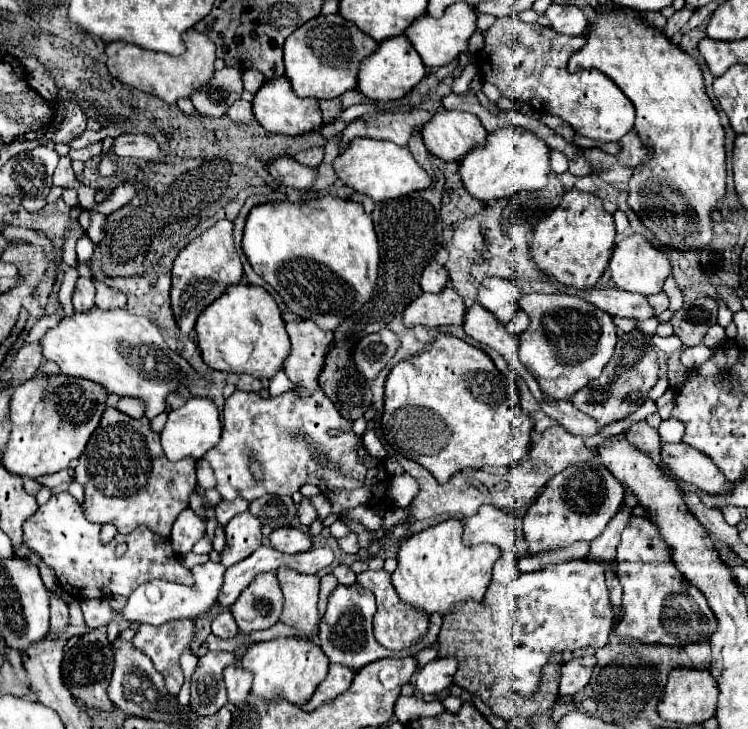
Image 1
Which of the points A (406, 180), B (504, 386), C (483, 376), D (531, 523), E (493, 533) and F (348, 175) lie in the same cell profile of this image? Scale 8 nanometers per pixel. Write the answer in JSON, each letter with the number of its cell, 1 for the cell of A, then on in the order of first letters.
{"A":1,"B":2,"C":2,"D":3,"E":4,"F":1}

